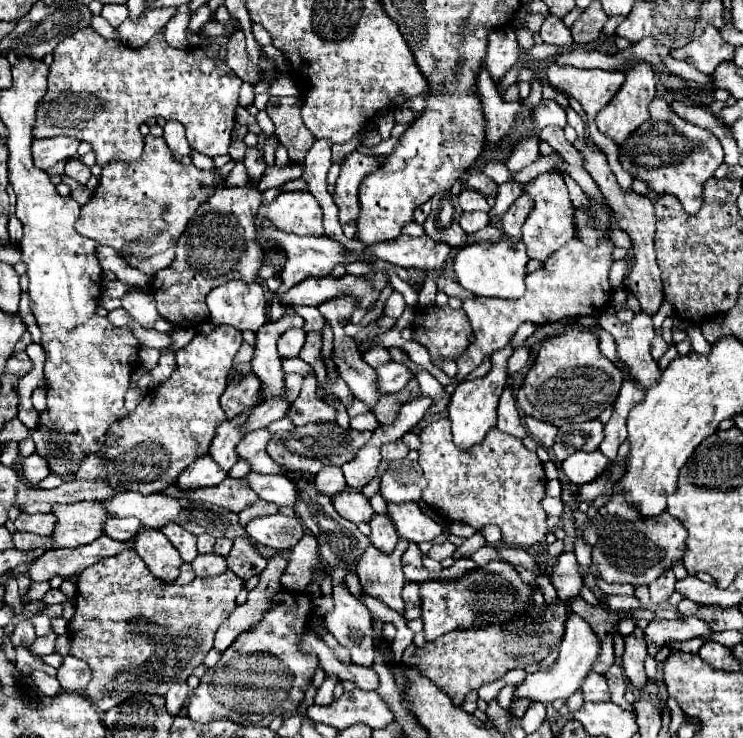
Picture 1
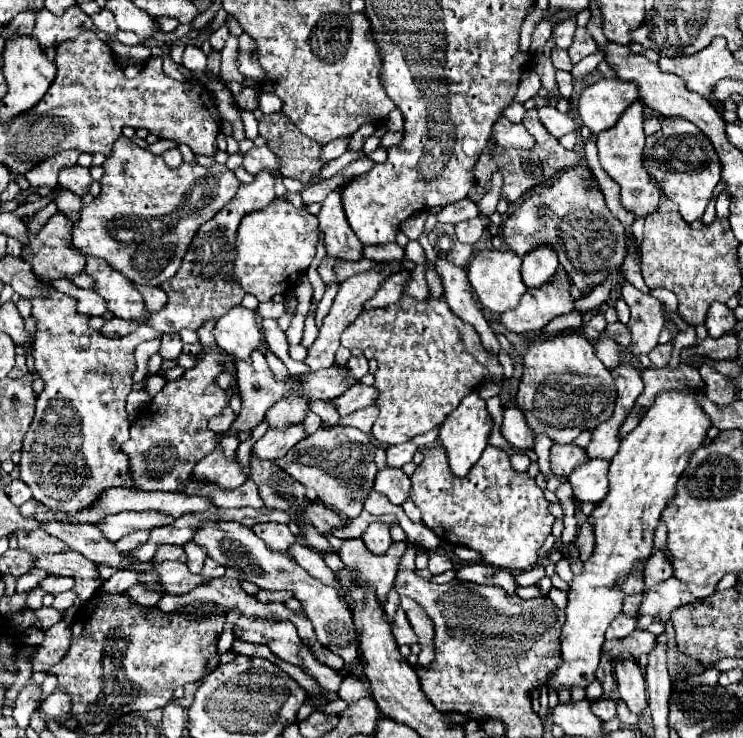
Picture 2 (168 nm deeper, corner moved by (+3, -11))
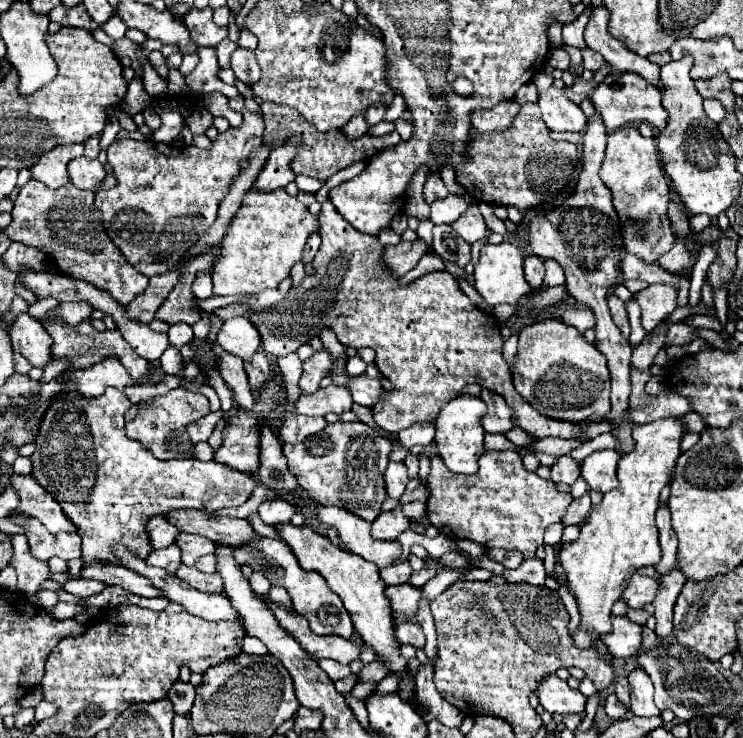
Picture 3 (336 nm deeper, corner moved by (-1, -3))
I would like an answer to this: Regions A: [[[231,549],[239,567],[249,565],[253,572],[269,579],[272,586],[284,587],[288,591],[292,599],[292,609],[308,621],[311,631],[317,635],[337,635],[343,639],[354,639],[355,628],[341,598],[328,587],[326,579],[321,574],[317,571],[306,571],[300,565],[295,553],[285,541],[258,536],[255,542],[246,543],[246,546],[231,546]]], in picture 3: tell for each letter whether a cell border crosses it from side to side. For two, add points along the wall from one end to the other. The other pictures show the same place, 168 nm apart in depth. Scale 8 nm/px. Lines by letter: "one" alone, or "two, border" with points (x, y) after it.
A: one

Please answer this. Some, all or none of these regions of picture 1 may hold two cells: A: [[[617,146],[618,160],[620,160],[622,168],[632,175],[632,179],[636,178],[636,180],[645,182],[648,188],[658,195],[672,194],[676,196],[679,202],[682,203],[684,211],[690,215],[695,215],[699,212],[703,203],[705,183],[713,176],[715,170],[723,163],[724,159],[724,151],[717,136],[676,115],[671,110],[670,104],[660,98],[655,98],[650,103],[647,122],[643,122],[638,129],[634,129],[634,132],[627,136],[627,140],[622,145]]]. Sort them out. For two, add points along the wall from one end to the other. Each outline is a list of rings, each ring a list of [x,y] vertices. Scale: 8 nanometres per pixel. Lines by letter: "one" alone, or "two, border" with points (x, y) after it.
A: one

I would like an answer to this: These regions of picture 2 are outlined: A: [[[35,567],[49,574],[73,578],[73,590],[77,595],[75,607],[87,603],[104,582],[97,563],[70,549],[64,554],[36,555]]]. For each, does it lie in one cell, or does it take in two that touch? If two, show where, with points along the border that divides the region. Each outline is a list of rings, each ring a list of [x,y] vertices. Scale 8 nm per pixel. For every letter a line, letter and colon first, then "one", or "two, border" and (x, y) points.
A: one

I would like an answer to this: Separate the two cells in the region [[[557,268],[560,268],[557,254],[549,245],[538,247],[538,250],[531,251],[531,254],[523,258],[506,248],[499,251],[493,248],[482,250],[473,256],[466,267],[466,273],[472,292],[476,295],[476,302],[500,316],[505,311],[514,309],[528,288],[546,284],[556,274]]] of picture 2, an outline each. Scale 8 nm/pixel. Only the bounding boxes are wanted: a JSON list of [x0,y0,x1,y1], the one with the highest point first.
[[521,246,560,288],[466,248,528,316]]

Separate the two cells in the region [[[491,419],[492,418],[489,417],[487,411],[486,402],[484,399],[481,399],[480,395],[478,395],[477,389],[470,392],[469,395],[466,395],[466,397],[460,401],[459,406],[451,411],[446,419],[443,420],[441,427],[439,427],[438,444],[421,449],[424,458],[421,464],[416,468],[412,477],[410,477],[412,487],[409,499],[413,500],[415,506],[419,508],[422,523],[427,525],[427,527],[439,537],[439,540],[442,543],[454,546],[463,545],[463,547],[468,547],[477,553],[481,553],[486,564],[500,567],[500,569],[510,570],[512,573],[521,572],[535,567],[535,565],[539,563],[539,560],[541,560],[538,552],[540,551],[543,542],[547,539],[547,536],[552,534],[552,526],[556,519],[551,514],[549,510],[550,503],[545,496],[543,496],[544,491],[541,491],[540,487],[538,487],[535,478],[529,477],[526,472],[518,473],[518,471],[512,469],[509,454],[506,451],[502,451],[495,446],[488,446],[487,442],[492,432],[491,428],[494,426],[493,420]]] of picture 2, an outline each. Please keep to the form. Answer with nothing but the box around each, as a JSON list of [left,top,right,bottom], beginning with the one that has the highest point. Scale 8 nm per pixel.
[[438,389,493,478],[410,444,555,572]]

